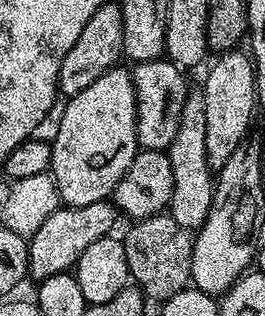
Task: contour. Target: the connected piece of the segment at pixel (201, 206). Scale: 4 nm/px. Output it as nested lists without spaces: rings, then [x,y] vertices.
[[[194,88],[186,97],[180,116],[180,128],[168,151],[174,181],[168,213],[176,220],[176,224],[191,232],[197,232],[204,224],[214,200],[216,178],[212,173],[212,163],[208,160],[207,133],[208,119],[204,117],[204,96],[201,89]]]

